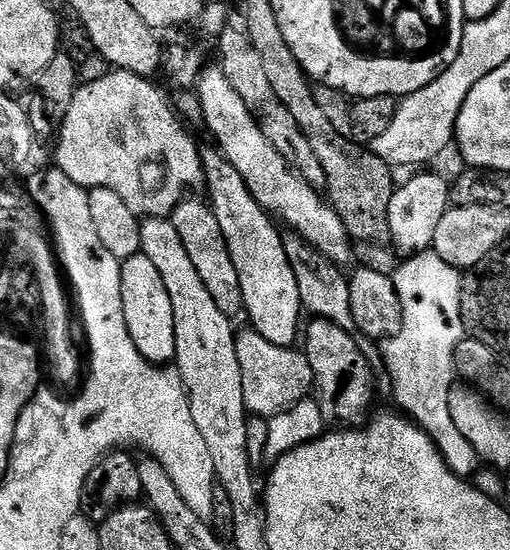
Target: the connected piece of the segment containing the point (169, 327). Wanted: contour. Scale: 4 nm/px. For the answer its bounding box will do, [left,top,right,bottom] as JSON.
[121,252,175,364]

